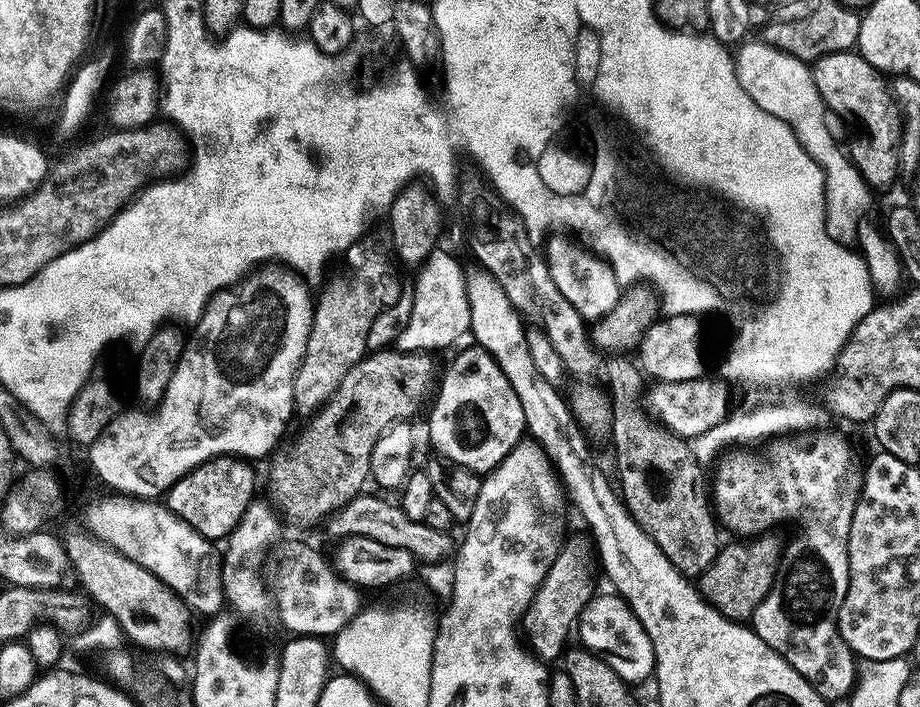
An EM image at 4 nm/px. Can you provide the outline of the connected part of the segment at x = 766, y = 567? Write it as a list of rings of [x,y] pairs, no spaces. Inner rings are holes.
[[[761,534],[743,542],[725,543],[723,555],[728,555],[728,564],[717,562],[709,566],[707,572],[699,577],[700,594],[707,604],[713,604],[727,620],[737,622],[751,621],[754,610],[766,598],[776,577],[780,564],[782,548],[774,534]]]

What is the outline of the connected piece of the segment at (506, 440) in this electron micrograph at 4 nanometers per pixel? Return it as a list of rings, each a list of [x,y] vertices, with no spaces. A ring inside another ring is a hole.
[[[471,347],[462,349],[445,370],[444,377],[441,380],[439,377],[431,401],[432,413],[428,416],[428,436],[449,465],[487,474],[520,443],[526,425],[522,402],[518,402],[518,394],[514,394],[514,386],[506,382],[506,374],[502,374],[498,362],[494,362],[485,348]]]

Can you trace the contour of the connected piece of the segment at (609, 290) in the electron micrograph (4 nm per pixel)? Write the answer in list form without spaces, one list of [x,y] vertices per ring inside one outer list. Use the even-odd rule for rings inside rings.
[[[556,236],[546,248],[548,269],[554,278],[554,286],[562,290],[562,298],[578,310],[585,321],[595,322],[614,307],[622,295],[622,282],[616,276],[612,265],[595,251],[589,250],[583,243],[575,244],[564,236]]]

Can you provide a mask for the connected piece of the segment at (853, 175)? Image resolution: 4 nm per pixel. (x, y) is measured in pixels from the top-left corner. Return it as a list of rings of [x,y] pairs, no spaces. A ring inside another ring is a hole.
[[[741,43],[734,52],[736,77],[742,90],[746,90],[746,94],[750,94],[750,98],[754,98],[754,102],[758,102],[762,110],[766,110],[766,114],[774,114],[774,118],[785,120],[806,150],[806,154],[814,158],[824,175],[823,215],[826,230],[830,238],[840,244],[851,245],[856,231],[860,228],[860,219],[863,218],[874,192],[869,188],[866,177],[850,159],[849,153],[845,149],[843,152],[836,145],[836,140],[832,137],[832,128],[828,125],[830,113],[822,94],[818,94],[811,67],[805,61],[769,44],[748,43]]]

